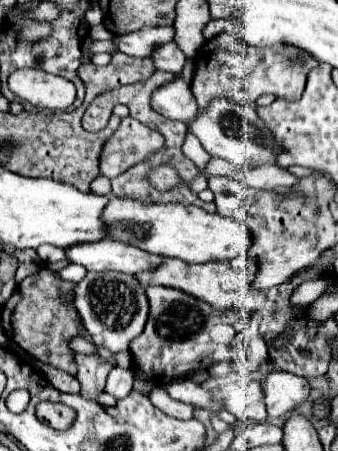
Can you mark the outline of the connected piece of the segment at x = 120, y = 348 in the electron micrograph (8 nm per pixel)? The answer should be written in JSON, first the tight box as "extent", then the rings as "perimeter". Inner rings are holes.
{"extent":[73,272,149,352],"perimeter":[[[87,272],[75,288],[73,304],[85,324],[85,330],[91,334],[93,344],[111,352],[127,352],[129,342],[145,328],[149,314],[145,290],[135,276],[123,272]]]}

